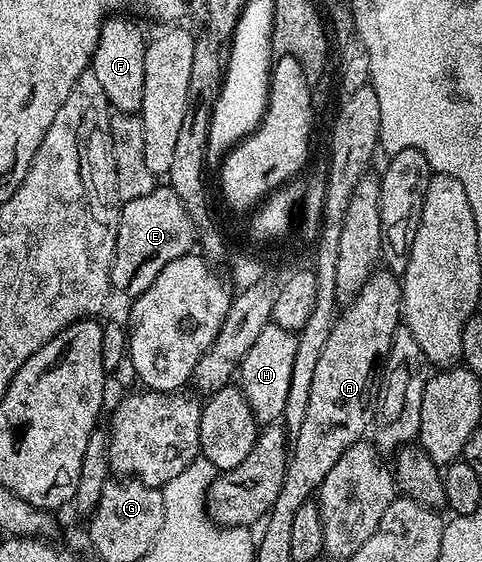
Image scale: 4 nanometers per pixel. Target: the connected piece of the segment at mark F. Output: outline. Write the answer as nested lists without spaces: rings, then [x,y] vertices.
[[[120,18],[105,19],[90,69],[102,84],[102,93],[106,93],[109,108],[135,115],[142,105],[142,89],[146,81],[146,38],[138,24]]]

